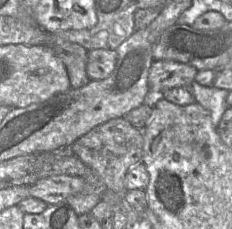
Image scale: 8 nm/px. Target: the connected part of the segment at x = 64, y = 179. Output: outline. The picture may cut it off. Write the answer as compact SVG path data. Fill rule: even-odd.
M53 175L38 180L29 186L31 197L53 205L66 200L84 188L84 178L70 175Z

